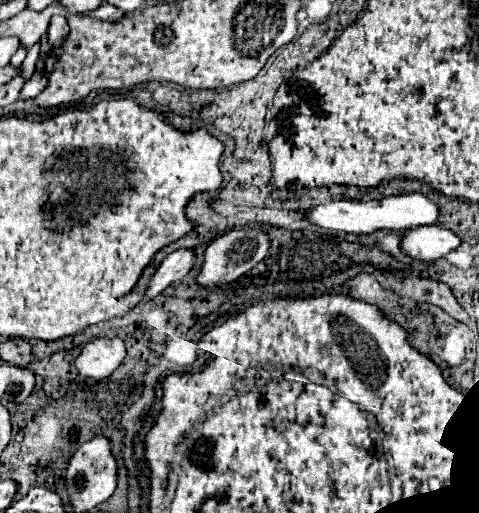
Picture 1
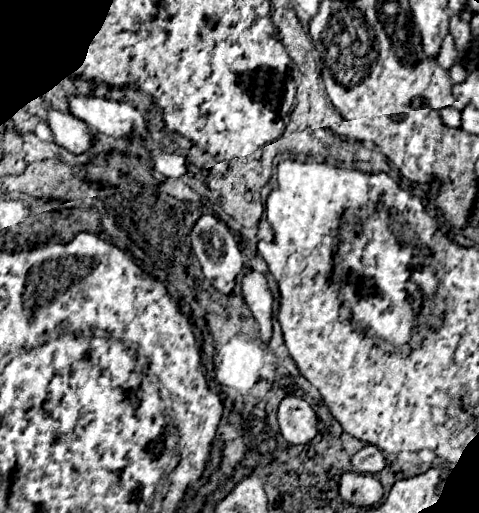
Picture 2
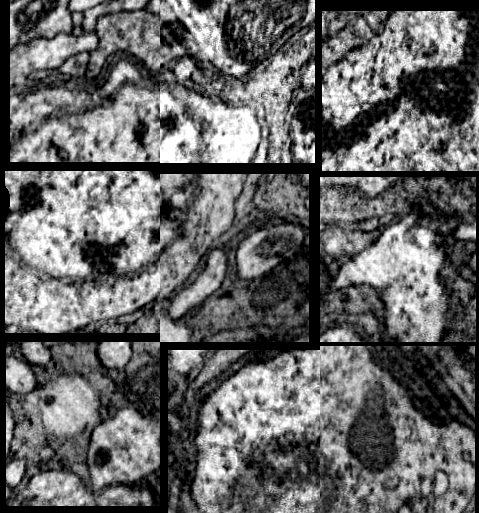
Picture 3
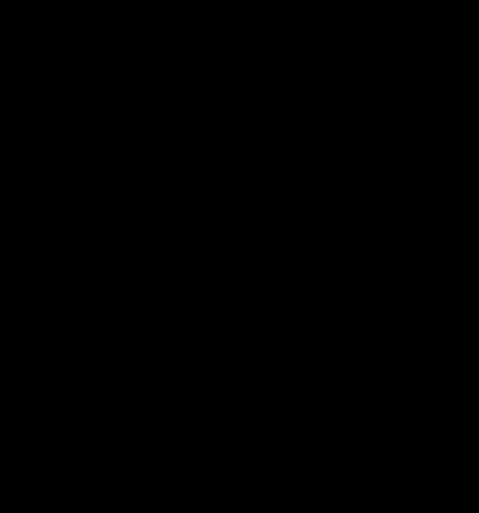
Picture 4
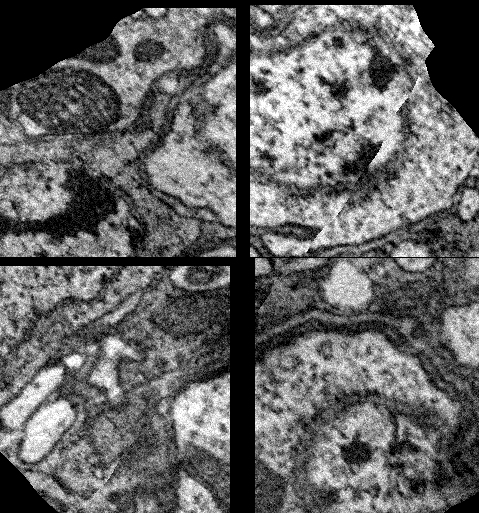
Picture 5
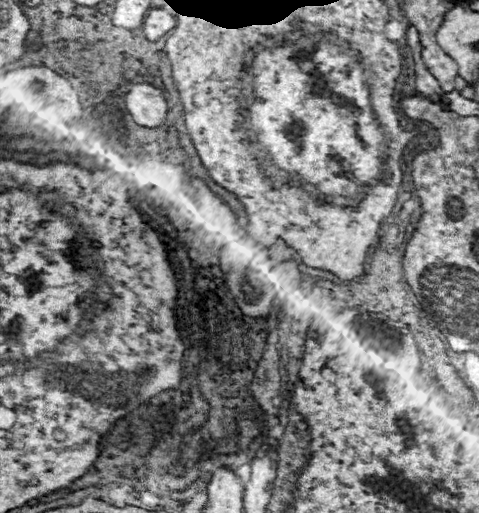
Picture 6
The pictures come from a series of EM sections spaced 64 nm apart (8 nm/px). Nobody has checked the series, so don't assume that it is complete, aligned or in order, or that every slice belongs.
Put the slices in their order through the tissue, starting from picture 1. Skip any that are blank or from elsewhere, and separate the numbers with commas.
1, 2, 6, 5, 3

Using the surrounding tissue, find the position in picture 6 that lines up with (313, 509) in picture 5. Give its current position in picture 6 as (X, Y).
(11, 350)

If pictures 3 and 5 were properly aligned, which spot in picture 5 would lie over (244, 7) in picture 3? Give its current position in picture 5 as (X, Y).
(76, 79)

